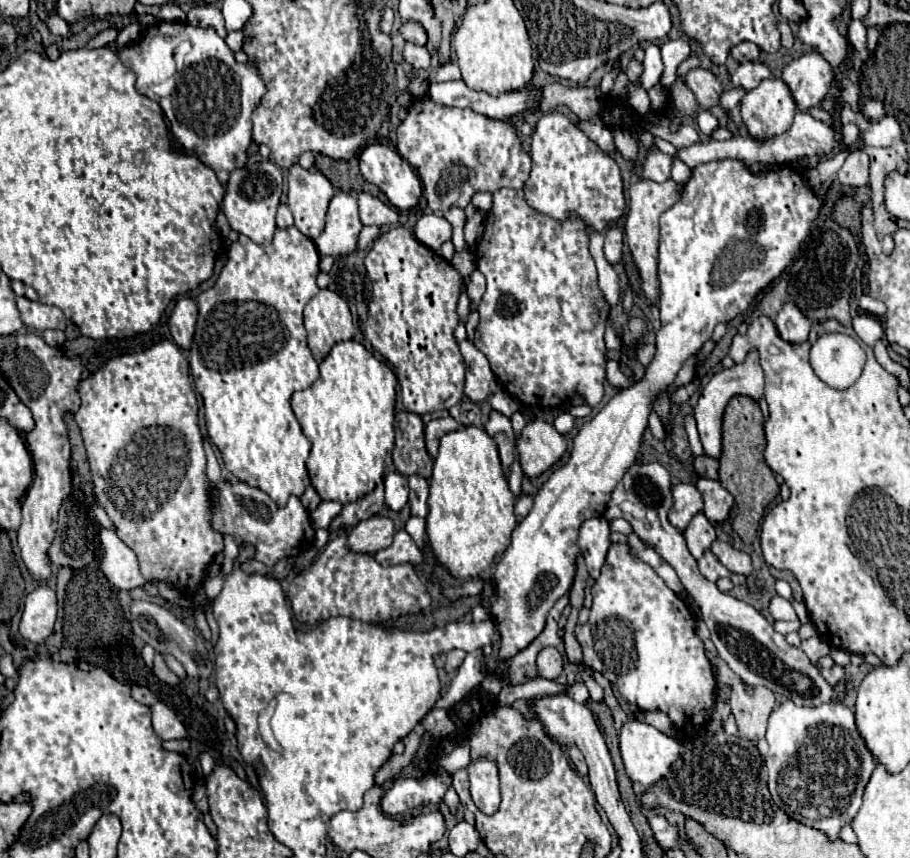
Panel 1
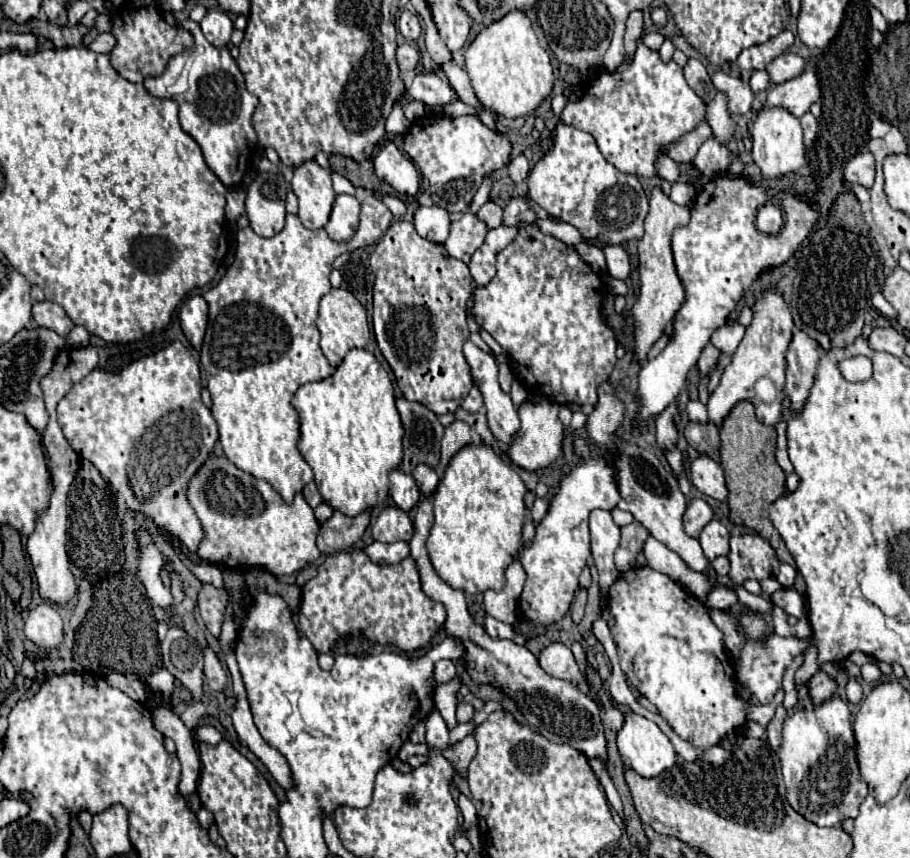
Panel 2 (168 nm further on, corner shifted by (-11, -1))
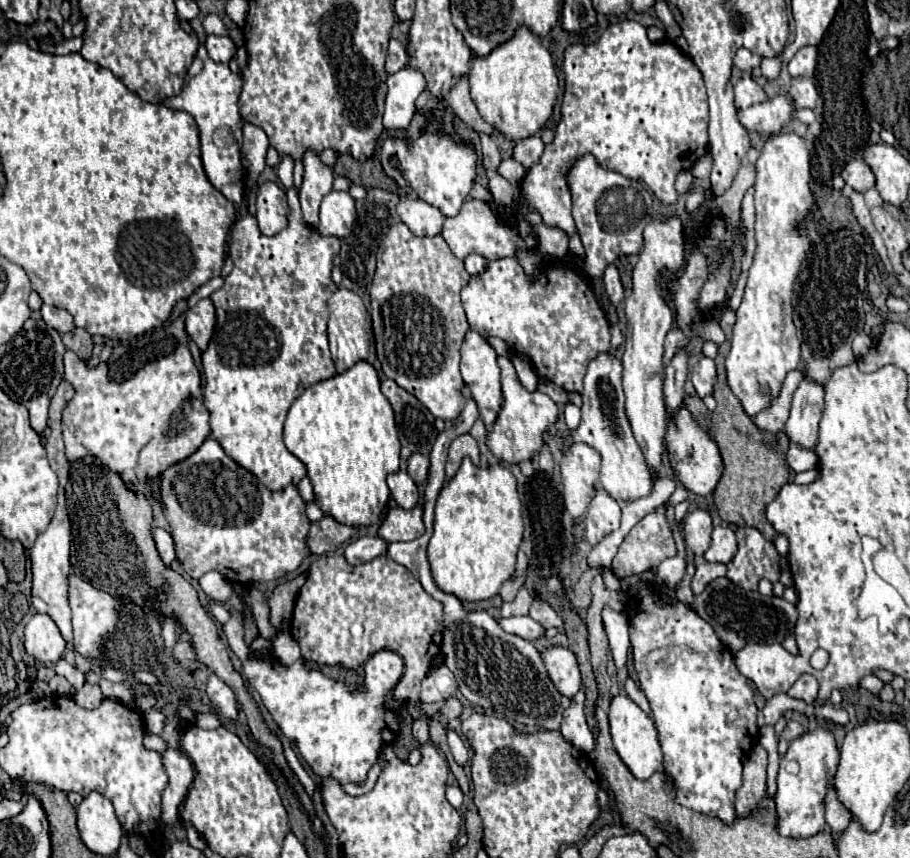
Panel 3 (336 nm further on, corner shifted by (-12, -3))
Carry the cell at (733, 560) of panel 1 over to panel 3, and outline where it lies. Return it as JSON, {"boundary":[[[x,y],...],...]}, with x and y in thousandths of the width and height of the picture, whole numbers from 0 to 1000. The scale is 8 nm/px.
{"boundary":[[[816,613],[810,618],[812,641],[799,657],[799,674],[819,688],[832,688],[836,674],[856,676],[856,643],[838,627],[832,615]]]}

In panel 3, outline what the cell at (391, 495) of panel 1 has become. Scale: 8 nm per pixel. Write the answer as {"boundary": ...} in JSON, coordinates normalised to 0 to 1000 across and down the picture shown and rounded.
{"boundary":[[[438,548],[434,552],[427,552],[425,555],[425,564],[427,564],[427,571],[430,571],[432,583],[441,592],[452,594],[454,590],[458,590],[458,585],[460,585],[458,566],[456,566],[456,562],[449,557],[449,552],[445,548]]]}

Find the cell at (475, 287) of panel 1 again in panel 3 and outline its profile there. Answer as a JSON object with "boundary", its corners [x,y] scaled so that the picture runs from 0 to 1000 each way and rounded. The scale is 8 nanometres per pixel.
{"boundary":[[[515,296],[515,298],[511,301],[511,315],[513,315],[515,319],[526,319],[526,317],[533,315],[533,310],[535,310],[535,305],[533,305],[531,298]]]}

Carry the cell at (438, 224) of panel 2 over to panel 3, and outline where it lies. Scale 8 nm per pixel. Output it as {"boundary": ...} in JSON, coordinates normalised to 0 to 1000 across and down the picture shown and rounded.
{"boundary":[[[441,231],[441,235],[436,238],[436,249],[456,275],[485,273],[485,263],[489,256],[489,252],[480,242],[460,231]]]}

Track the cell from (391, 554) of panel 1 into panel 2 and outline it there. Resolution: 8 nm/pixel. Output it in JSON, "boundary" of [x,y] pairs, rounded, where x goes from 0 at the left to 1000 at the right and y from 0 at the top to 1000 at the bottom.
{"boundary":[[[409,632],[407,636],[400,639],[400,643],[407,648],[409,655],[413,657],[437,657],[446,648],[451,648],[448,632],[433,632],[433,634],[420,634],[420,632]]]}

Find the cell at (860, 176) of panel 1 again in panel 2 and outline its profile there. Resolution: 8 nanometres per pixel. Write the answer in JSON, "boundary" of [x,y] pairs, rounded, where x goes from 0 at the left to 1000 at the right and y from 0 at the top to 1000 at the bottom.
{"boundary":[[[943,177],[927,196],[927,207],[936,214],[958,219],[960,212],[960,182],[956,177]]]}

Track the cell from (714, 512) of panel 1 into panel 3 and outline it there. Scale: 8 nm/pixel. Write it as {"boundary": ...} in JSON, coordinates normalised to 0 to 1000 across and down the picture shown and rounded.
{"boundary":[[[748,473],[733,490],[731,517],[733,517],[733,527],[735,527],[735,538],[737,538],[737,545],[742,548],[744,559],[764,576],[770,576],[770,578],[784,576],[784,571],[792,557],[792,550],[795,550],[795,536],[792,536],[786,513],[775,501],[768,499],[768,494],[764,492],[764,487],[759,485],[759,480],[753,473]]]}

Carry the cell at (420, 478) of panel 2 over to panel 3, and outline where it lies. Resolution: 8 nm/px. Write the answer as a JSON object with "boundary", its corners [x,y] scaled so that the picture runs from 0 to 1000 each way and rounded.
{"boundary":[[[456,527],[454,531],[449,531],[447,536],[447,552],[460,564],[465,559],[469,559],[469,550],[471,550],[471,534],[463,531],[460,527]]]}

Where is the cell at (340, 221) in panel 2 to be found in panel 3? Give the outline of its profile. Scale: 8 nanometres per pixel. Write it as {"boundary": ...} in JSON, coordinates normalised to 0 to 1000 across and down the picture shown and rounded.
{"boundary":[[[362,224],[353,235],[353,259],[348,268],[355,275],[379,277],[390,259],[390,233],[384,224]]]}

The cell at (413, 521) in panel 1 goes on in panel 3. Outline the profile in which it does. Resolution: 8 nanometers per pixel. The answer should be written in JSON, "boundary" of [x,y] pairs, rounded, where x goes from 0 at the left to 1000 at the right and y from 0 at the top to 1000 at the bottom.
{"boundary":[[[515,466],[507,480],[507,485],[500,490],[496,501],[487,501],[480,508],[480,515],[474,524],[474,545],[471,545],[471,564],[467,571],[467,622],[458,629],[452,629],[447,634],[425,634],[425,648],[445,662],[452,664],[452,669],[465,681],[465,685],[489,706],[489,723],[487,723],[487,760],[489,760],[489,776],[498,783],[507,809],[520,821],[529,825],[542,825],[546,832],[553,832],[557,839],[564,839],[568,844],[586,844],[595,846],[599,851],[614,851],[616,832],[625,823],[625,814],[616,811],[605,790],[601,788],[601,781],[597,776],[597,769],[586,753],[586,748],[575,746],[566,739],[555,737],[546,723],[542,723],[533,711],[526,713],[511,713],[507,702],[489,692],[480,685],[480,681],[474,674],[471,655],[469,655],[469,632],[476,622],[476,592],[480,576],[489,559],[489,534],[493,517],[507,508],[513,506],[520,497],[520,492],[526,487],[526,478],[522,466]]]}

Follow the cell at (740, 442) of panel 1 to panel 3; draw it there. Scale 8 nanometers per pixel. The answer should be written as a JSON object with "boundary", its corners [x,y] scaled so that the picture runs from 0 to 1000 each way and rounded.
{"boundary":[[[801,359],[792,366],[790,373],[795,387],[797,387],[797,399],[790,403],[790,413],[786,417],[788,424],[788,450],[784,457],[784,464],[788,466],[788,476],[781,483],[781,508],[788,515],[792,531],[795,531],[795,555],[784,573],[786,590],[790,594],[792,606],[808,611],[808,613],[827,613],[832,615],[845,632],[854,627],[852,615],[841,606],[841,592],[843,587],[854,578],[858,566],[867,559],[867,543],[863,536],[863,529],[867,524],[867,510],[863,503],[854,506],[843,506],[836,503],[825,487],[819,483],[814,476],[812,466],[805,462],[803,452],[799,450],[799,438],[797,438],[797,417],[803,406],[803,385],[808,378],[808,364]]]}

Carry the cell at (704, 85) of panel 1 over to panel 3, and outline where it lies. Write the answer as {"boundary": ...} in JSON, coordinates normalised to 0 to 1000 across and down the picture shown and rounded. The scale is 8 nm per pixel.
{"boundary":[[[819,89],[808,98],[808,124],[810,126],[821,126],[825,121],[836,121],[841,117],[843,117],[841,105],[827,91]]]}

